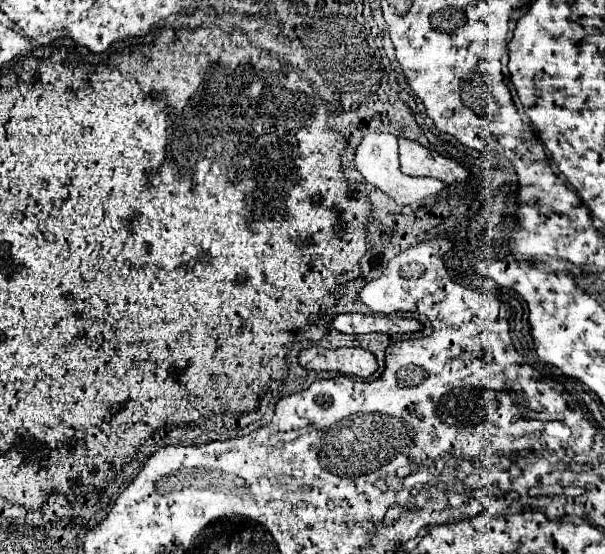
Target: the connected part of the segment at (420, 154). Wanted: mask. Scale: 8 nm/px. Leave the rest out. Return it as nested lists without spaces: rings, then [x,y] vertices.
[[[399,139],[399,161],[405,175],[433,177],[445,183],[465,183],[471,177],[471,173],[457,161],[445,159],[409,139]]]

